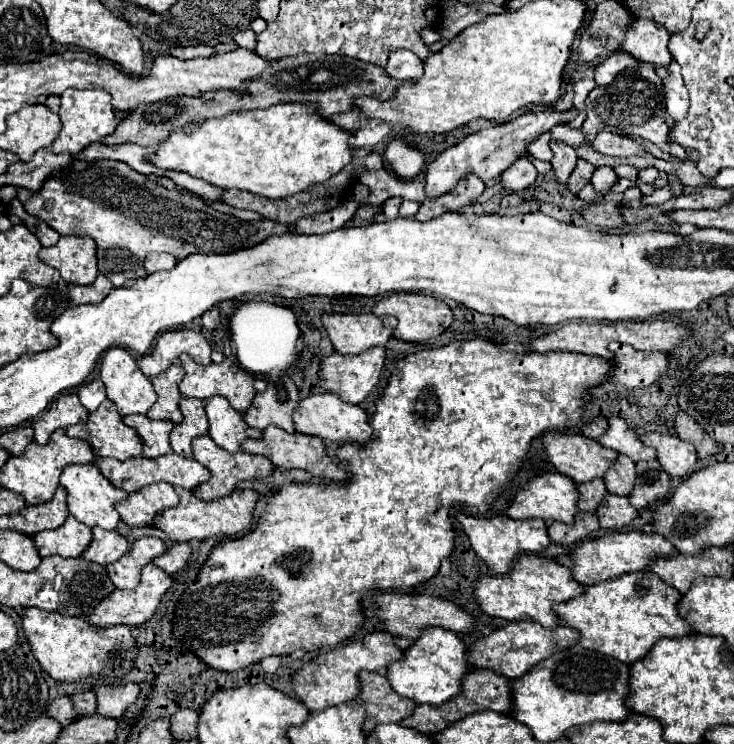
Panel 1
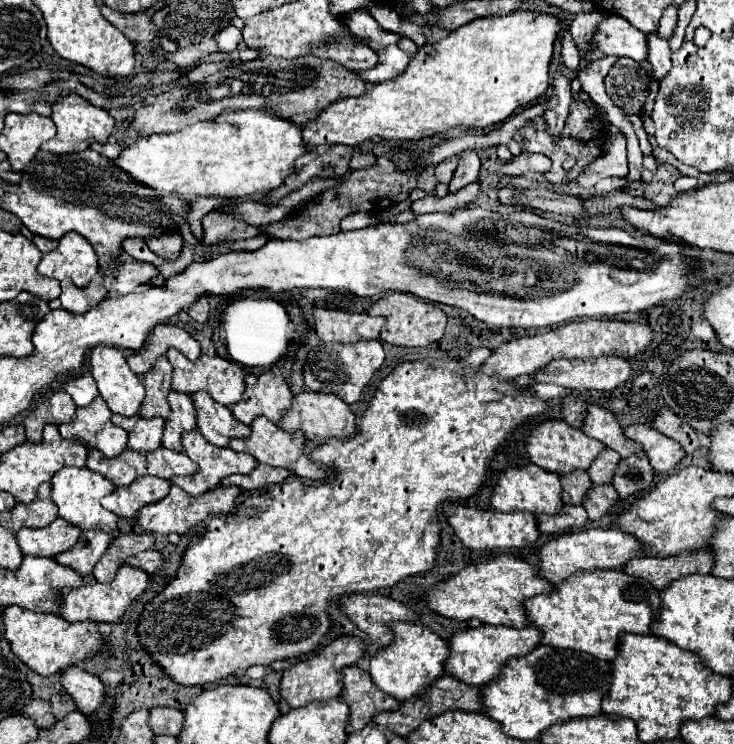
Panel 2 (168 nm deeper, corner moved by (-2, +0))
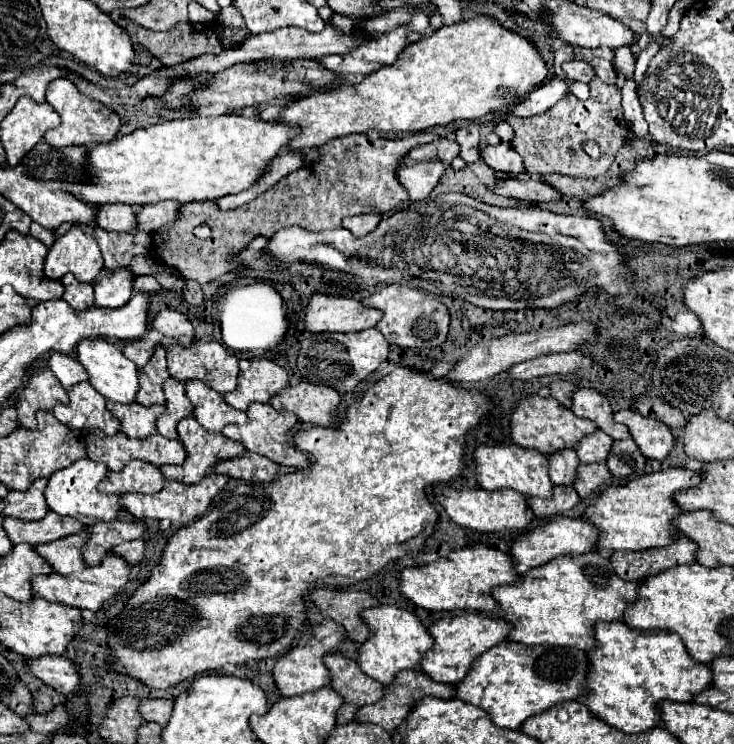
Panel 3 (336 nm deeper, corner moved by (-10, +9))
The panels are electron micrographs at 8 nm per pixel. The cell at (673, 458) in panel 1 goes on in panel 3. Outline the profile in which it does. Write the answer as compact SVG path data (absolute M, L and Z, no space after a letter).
M632 409L614 413L614 419L618 423L624 423L626 427L630 427L632 439L638 443L638 447L642 449L642 453L648 459L662 461L662 459L668 457L668 453L676 445L676 439L672 435L670 427L658 423L658 419L644 417L638 411L632 411Z

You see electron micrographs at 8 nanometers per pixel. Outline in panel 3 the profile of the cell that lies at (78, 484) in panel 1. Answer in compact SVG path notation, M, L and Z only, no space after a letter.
M78 459L70 467L64 467L62 471L50 475L48 487L46 487L46 503L50 511L56 511L58 515L70 515L84 525L94 525L98 521L112 521L118 515L118 497L108 497L106 493L100 493L96 485L106 479L108 467L102 463L96 463L92 459Z

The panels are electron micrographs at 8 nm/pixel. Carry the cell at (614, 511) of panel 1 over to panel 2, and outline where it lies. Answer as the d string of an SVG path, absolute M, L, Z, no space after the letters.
M592 484L590 490L586 492L582 506L586 508L590 520L598 520L604 514L608 514L616 502L618 502L618 494L614 492L612 484L602 484L602 486Z

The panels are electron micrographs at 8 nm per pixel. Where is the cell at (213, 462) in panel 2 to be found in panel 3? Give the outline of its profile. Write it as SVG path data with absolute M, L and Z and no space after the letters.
M186 417L178 423L178 435L180 435L180 441L188 453L186 461L182 465L162 465L160 471L166 479L170 481L180 481L180 483L186 483L186 485L192 485L192 483L198 483L206 477L206 473L212 473L214 465L220 463L220 461L226 461L226 459L236 459L240 455L246 453L246 449L238 443L238 441L232 441L224 435L214 435L210 431L206 431L194 417Z

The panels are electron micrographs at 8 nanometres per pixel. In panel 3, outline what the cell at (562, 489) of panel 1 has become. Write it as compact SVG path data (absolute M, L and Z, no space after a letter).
M480 445L474 451L474 461L476 461L476 475L480 487L486 491L514 489L520 491L522 495L542 497L542 499L550 499L552 495L554 485L550 483L546 455L534 449L522 449L518 445Z

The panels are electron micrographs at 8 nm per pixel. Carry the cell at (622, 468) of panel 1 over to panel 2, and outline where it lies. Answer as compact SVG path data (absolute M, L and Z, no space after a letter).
M604 448L596 458L594 462L590 464L588 468L588 476L594 484L610 484L612 476L614 476L614 468L618 466L618 452L610 450L610 448Z

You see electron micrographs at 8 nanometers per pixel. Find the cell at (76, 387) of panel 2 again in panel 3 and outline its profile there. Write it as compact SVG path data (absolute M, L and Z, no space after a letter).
M52 353L48 359L48 367L50 371L58 377L58 381L62 383L64 389L70 389L86 379L86 369L72 357L72 355L64 355L64 353Z

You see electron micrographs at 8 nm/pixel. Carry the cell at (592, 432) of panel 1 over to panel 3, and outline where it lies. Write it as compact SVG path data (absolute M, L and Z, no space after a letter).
M554 381L554 383L550 383L552 397L558 399L560 405L566 407L566 409L572 407L572 395L574 395L576 389L578 389L578 387L576 387L574 383L570 383L570 381Z

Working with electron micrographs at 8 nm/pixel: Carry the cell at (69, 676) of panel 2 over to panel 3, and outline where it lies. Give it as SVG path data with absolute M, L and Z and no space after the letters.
M44 655L42 659L32 659L30 671L42 679L46 685L54 687L64 695L72 695L80 689L80 673L68 657Z

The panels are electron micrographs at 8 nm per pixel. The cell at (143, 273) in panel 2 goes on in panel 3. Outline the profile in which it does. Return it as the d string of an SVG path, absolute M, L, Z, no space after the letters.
M120 267L108 275L98 277L94 283L94 295L98 307L122 307L132 297L136 275L128 267Z

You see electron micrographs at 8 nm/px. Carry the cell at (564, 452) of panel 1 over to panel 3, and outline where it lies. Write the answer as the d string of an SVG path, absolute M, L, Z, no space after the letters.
M530 395L516 405L510 417L510 427L512 427L512 439L516 445L526 449L536 449L544 455L552 455L562 449L574 449L578 441L582 441L586 435L592 435L598 429L596 423L576 417L570 409L562 407L556 399L552 397L546 399L540 395Z

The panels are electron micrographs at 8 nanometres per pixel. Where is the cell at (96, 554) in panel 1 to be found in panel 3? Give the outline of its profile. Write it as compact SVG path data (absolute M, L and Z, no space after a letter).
M84 529L82 533L68 535L58 541L38 545L36 551L54 567L56 573L68 575L68 573L74 573L74 571L80 571L86 567L82 549L86 547L88 535L90 535L90 529Z

